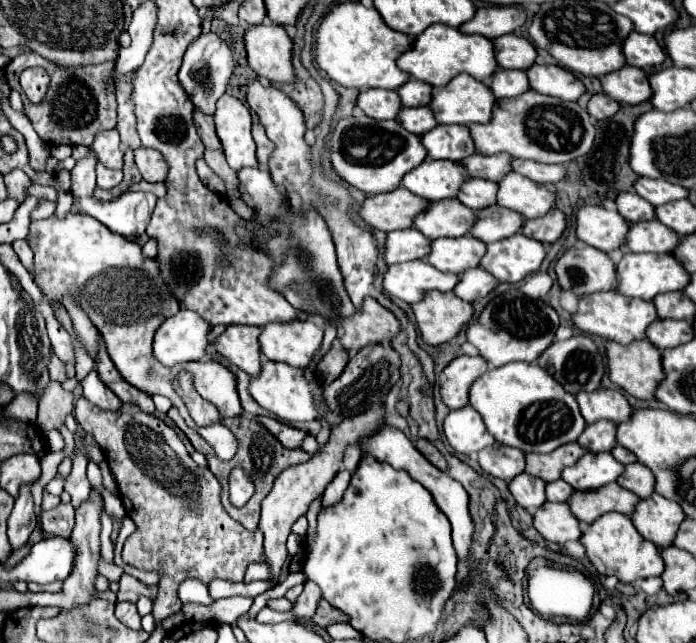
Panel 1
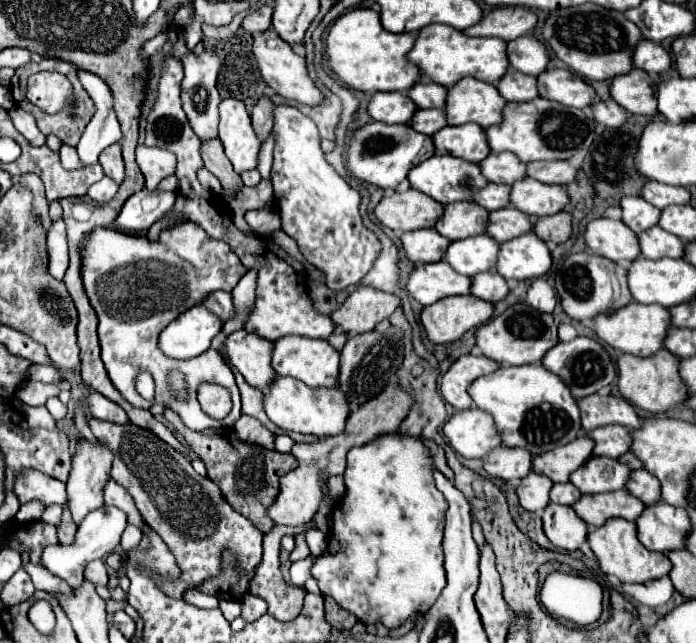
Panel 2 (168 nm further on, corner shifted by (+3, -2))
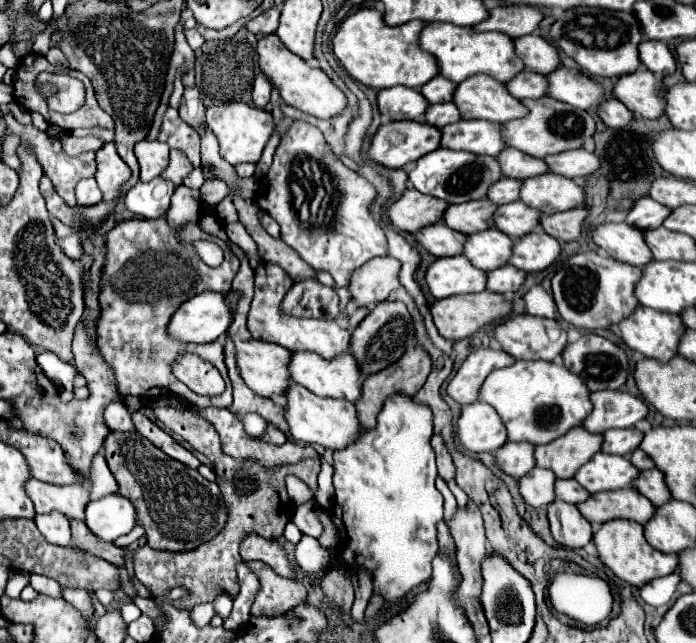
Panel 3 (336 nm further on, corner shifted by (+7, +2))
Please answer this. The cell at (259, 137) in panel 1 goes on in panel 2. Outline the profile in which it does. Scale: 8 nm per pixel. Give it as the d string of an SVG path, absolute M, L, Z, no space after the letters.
M262 96L258 102L256 102L256 106L252 108L252 126L254 126L254 130L256 130L256 134L258 134L258 138L264 142L266 138L268 138L268 134L270 134L270 130L272 130L272 126L274 126L274 102L272 102L272 98L268 98L268 96Z

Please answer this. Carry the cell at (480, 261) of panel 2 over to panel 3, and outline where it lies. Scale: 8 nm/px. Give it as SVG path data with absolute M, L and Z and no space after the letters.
M488 228L484 232L466 236L462 254L472 262L472 266L488 272L508 264L508 258L512 254L512 242L514 240L500 230Z

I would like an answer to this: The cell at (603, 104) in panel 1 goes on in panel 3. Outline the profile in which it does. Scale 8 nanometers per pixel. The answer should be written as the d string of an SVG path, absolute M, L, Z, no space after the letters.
M614 98L600 102L598 116L610 128L622 128L622 126L626 126L634 118L634 114L620 100L614 100Z

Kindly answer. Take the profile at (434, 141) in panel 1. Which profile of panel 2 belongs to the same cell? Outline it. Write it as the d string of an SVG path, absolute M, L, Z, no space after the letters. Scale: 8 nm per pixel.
M476 124L446 126L440 132L436 132L432 140L438 154L460 156L468 162L482 162L484 156L490 154L484 128Z

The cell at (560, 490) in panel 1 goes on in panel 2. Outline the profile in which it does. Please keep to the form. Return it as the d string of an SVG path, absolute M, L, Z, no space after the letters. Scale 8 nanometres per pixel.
M566 482L566 484L554 484L552 490L550 490L550 500L554 504L572 506L580 496L582 496L580 490L574 484L570 484L570 482Z

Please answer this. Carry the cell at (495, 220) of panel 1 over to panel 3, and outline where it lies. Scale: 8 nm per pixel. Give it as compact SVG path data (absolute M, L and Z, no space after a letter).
M522 200L496 208L494 226L510 238L520 238L540 224L540 212L528 208Z

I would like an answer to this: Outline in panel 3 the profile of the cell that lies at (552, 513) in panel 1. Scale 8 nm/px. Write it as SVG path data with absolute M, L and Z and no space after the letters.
M554 500L548 506L548 520L554 540L566 548L584 548L592 540L590 522L578 512L574 504Z

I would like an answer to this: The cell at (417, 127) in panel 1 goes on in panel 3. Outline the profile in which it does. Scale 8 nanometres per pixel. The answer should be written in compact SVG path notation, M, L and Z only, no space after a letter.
M442 102L442 104L430 104L426 114L424 114L424 122L436 128L444 128L446 124L458 122L460 120L460 112L454 106L454 102Z

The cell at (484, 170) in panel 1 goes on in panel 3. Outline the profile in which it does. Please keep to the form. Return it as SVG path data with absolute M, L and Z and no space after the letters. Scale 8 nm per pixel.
M504 148L496 160L500 162L500 172L506 178L516 178L516 180L524 180L524 178L532 178L538 174L544 174L548 170L546 162L540 158L532 158L516 148Z

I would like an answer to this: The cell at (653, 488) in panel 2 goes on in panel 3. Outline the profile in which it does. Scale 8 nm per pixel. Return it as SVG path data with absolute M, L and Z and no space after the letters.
M644 470L638 474L634 488L644 494L654 506L662 506L664 502L668 502L672 496L664 484L664 474L660 470Z

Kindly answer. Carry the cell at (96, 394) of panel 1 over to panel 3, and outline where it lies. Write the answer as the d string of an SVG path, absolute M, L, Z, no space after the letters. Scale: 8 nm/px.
M110 402L104 410L104 420L110 430L120 430L120 432L134 430L130 414L122 402Z

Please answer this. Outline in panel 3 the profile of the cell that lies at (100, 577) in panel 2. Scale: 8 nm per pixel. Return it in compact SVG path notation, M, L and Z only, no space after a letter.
M36 514L36 526L42 532L42 536L50 544L58 544L64 548L72 548L70 544L70 524L64 514Z

